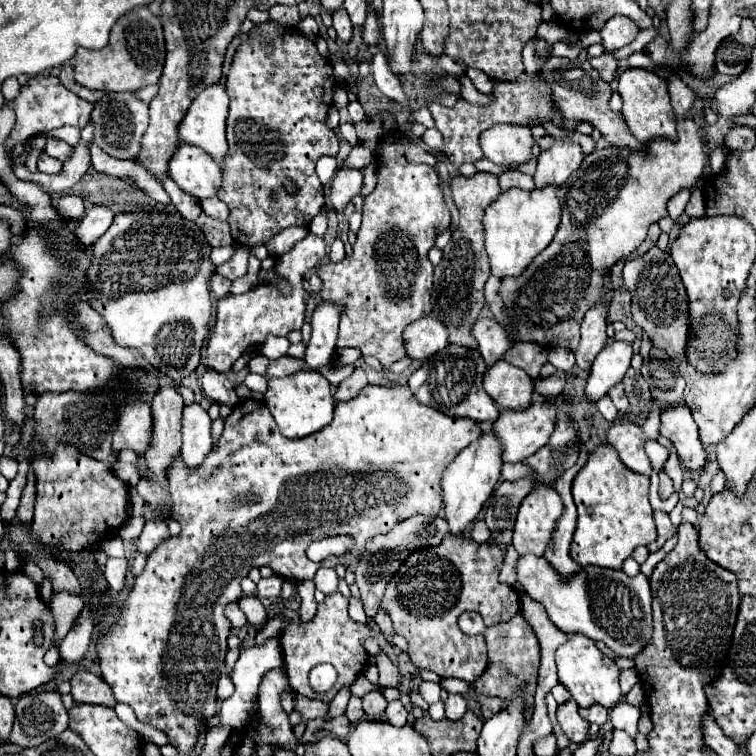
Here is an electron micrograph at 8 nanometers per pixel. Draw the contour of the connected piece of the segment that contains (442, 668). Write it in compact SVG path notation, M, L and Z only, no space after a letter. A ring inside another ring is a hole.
M447 535L439 547L415 551L391 579L381 607L393 621L393 631L407 639L409 659L417 669L427 669L439 677L455 677L473 683L487 667L483 635L469 637L457 627L457 617L465 611L481 613L485 625L509 621L519 613L515 589L497 581L503 551L493 543L475 543L465 537Z

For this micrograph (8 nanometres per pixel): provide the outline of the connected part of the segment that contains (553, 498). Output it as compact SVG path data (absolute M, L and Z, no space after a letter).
M539 485L523 499L513 529L513 547L519 555L533 553L543 557L557 519L563 513L563 501L551 487Z

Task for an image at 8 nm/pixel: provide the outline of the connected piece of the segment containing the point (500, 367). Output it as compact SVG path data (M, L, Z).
M497 361L489 367L483 387L501 409L523 411L535 401L533 379L523 369L507 361Z

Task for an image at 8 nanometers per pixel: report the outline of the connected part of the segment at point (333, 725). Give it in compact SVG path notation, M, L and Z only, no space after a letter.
M341 715L341 717L335 717L335 719L327 721L327 723L325 723L325 729L327 729L331 735L335 735L335 737L345 739L345 737L349 735L349 731L351 731L351 723L349 723L349 719L347 719L345 715Z

